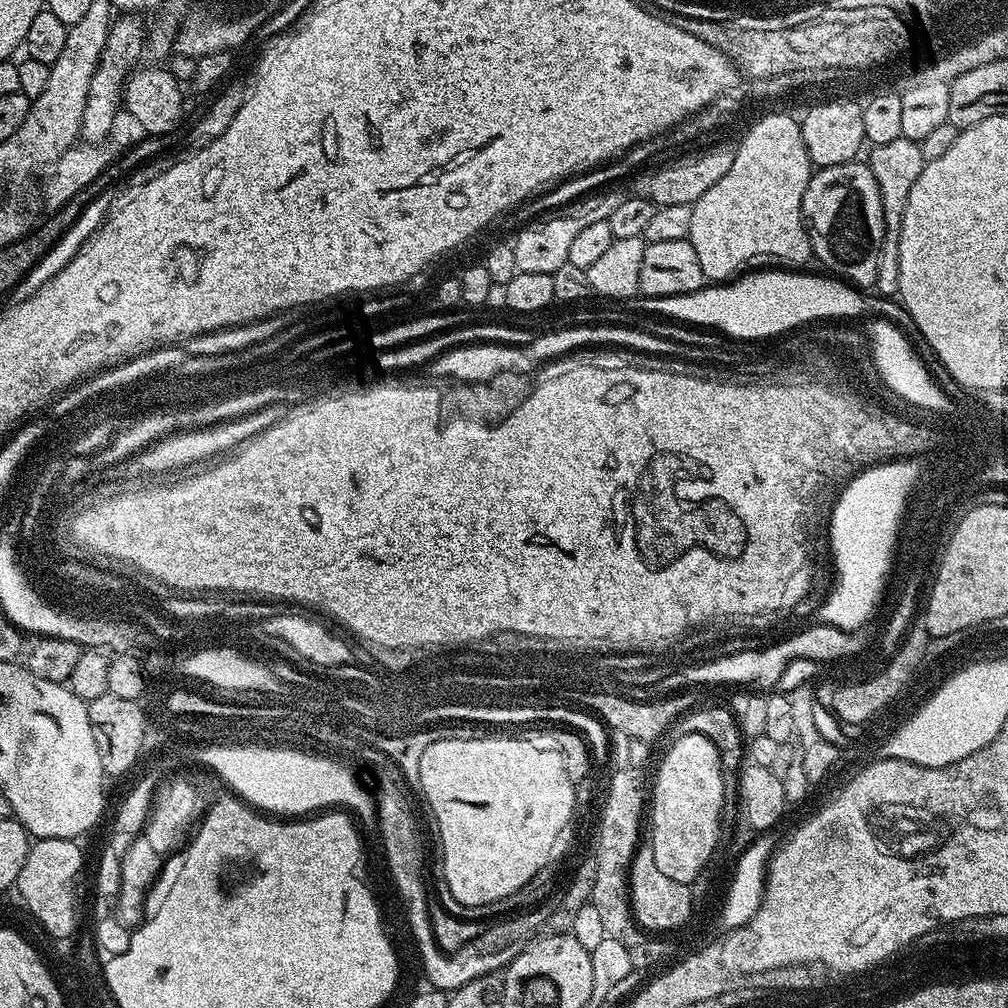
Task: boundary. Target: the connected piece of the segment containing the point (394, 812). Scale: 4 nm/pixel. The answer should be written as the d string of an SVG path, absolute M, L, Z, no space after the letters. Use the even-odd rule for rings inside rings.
M395 775L384 776L380 780L380 793L374 796L376 820L378 828L380 824L380 840L384 843L384 856L388 859L388 872L396 883L396 892L399 903L408 906L410 922L407 927L412 931L416 939L416 948L420 951L420 960L424 963L424 976L429 980L433 989L445 994L451 994L456 989L466 986L466 982L474 982L474 978L496 974L501 971L500 960L512 963L508 956L512 957L512 948L504 952L504 956L488 956L488 960L456 960L452 964L449 953L441 950L434 942L434 934L430 926L430 918L426 910L426 898L430 894L429 889L424 889L424 844L420 841L420 828L416 825L416 816L404 797L405 789L398 783ZM396 780L397 784L396 785ZM404 791L404 792L403 792Z

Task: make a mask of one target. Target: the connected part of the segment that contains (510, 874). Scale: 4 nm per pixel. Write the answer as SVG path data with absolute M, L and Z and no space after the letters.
M484 736L481 740L461 738L434 742L434 746L425 750L420 759L419 791L424 792L424 800L428 803L433 818L436 819L437 830L440 831L440 848L444 851L442 873L454 898L464 903L466 907L480 907L483 904L498 902L504 898L504 892L512 892L512 888L524 887L524 880L530 882L528 876L534 878L532 872L536 874L536 868L542 868L550 858L550 850L554 850L561 843L560 835L563 834L564 827L571 822L572 811L576 808L576 790L577 785L570 780L560 753L555 750L537 750L528 738L511 740L508 736Z

